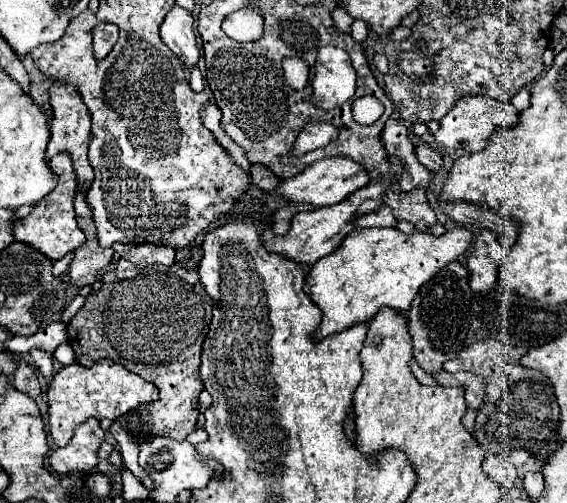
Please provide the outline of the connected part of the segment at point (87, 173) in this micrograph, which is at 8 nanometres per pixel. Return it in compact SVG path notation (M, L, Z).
M52 83L52 89L50 89L50 105L52 105L52 125L50 125L50 133L52 133L52 139L48 143L48 149L46 149L46 161L52 159L56 153L62 153L66 151L72 159L72 165L74 165L74 173L76 173L76 181L78 181L78 191L88 191L90 189L90 183L94 181L94 171L88 163L88 141L90 141L90 113L86 109L86 105L82 103L82 97L80 93L72 87L72 85L56 85Z

